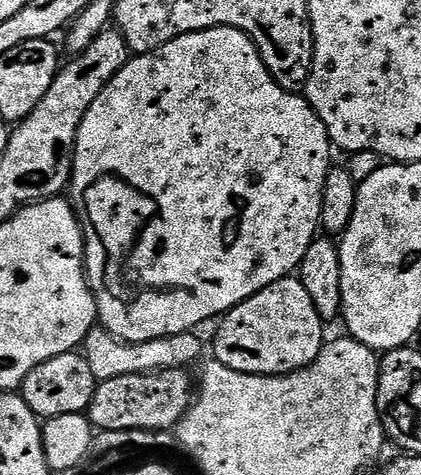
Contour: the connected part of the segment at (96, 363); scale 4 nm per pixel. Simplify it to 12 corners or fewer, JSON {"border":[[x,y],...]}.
{"border":[[93,327],[82,352],[97,383],[187,368],[202,353],[188,330],[144,343]]}

